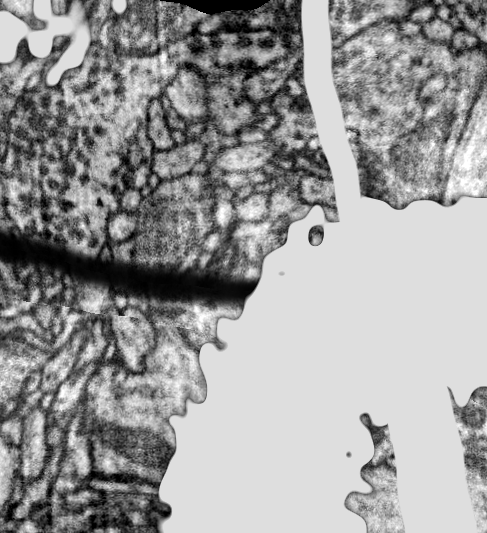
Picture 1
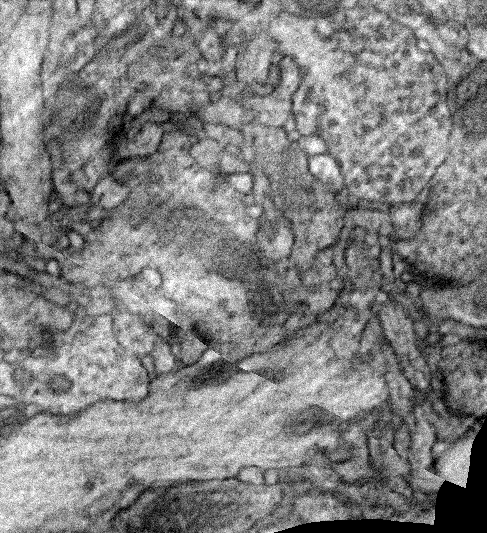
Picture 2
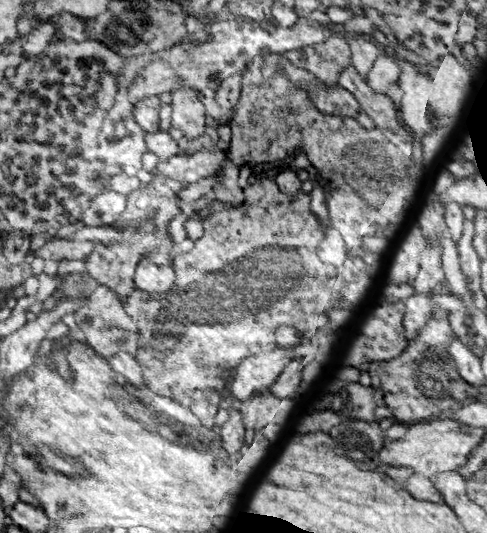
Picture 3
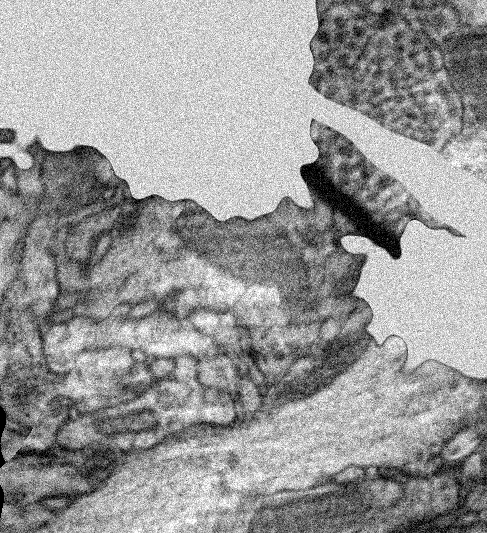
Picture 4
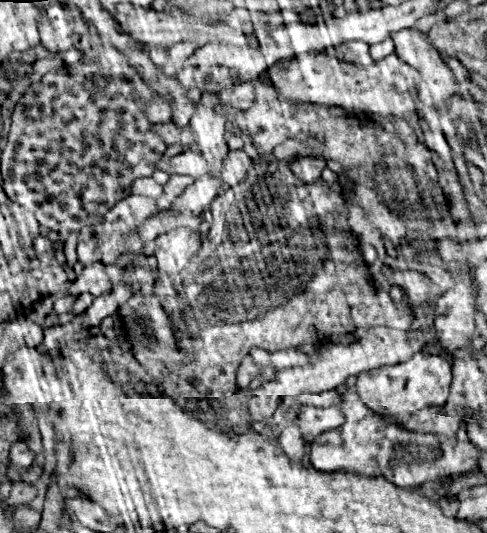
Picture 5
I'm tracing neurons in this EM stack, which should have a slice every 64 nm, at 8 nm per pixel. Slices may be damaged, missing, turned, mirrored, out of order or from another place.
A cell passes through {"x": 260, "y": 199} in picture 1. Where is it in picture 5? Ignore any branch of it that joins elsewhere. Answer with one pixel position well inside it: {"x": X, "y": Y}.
{"x": 233, "y": 168}

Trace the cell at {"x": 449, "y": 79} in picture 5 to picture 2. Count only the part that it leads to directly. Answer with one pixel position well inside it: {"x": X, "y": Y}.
{"x": 25, "y": 169}

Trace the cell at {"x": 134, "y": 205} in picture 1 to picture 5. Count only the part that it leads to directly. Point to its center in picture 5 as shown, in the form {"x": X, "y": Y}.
{"x": 146, "y": 187}

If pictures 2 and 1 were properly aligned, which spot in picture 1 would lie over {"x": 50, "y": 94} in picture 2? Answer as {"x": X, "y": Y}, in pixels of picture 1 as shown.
{"x": 450, "y": 146}

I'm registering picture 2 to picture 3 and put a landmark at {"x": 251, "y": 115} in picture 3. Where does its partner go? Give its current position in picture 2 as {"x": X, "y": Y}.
{"x": 189, "y": 68}

